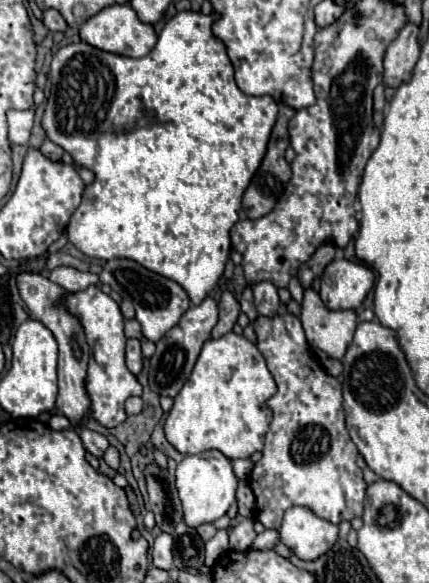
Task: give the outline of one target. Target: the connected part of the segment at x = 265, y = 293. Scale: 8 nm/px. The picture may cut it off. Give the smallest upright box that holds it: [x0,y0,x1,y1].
[253,282,279,318]

